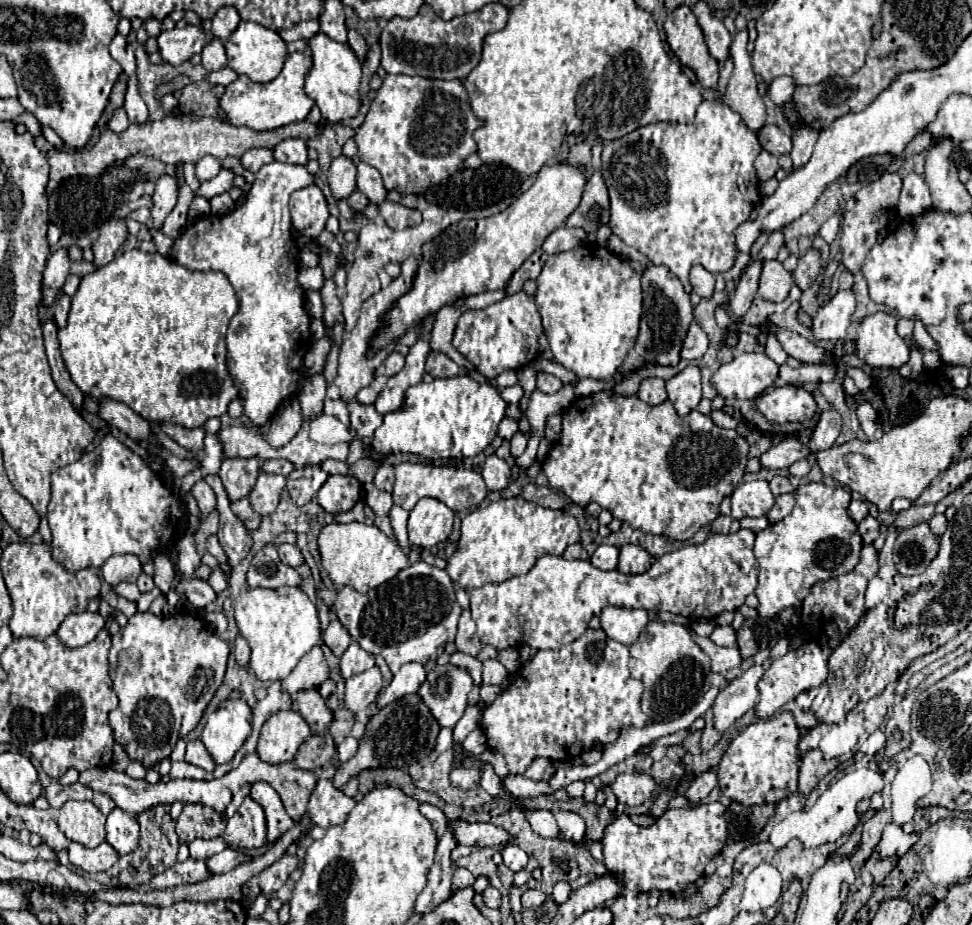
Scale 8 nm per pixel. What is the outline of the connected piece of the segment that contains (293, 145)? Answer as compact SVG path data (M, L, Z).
M288 138L282 140L280 144L274 146L274 158L278 162L288 162L288 164L306 164L308 156L306 156L306 142L300 138Z

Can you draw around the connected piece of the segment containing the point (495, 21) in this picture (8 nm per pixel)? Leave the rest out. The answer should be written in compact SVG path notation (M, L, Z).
M428 4L414 18L392 18L380 34L382 66L392 74L428 76L442 80L464 80L480 62L484 38L498 32L508 22L508 10L502 4L488 4L480 12L464 14L454 20L442 20Z

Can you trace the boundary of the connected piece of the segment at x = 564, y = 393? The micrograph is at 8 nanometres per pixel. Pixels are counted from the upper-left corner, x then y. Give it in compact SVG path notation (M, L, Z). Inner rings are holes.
M564 386L556 394L544 394L540 390L532 392L532 396L528 400L528 408L526 408L526 418L530 422L530 438L528 438L528 446L526 446L524 454L516 458L518 466L528 468L534 464L538 444L544 438L546 418L566 410L572 404L572 400L574 400L574 388L572 386Z

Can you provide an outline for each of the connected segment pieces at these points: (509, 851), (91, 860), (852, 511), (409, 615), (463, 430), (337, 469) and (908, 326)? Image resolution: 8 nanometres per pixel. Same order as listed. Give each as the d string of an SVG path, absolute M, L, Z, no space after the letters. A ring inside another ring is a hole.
M506 844L504 850L502 850L502 856L504 856L504 864L512 870L512 872L520 872L526 868L526 862L528 862L528 856L522 848L514 846L514 844Z
M70 842L70 846L68 846L68 856L70 856L70 862L72 862L76 868L82 868L82 870L88 872L88 874L104 872L104 870L112 868L112 864L118 860L116 850L114 850L108 842L102 842L102 844L96 846L96 848L84 848L82 844Z
M852 494L852 502L850 502L850 506L848 506L848 514L850 514L850 518L858 524L860 520L864 520L866 516L868 516L868 504L866 504L866 500L862 500L860 496L856 496L856 494Z
M424 560L400 570L398 576L384 586L386 588L372 590L372 600L368 594L360 594L354 588L344 586L338 592L336 616L352 640L356 640L372 656L382 656L392 674L396 674L402 664L426 664L440 648L446 646L446 642L452 642L462 608L456 602L454 582L448 572Z
M458 374L454 378L434 378L430 384L420 382L406 390L404 408L384 416L384 424L376 430L376 436L370 440L370 446L380 454L410 452L426 458L468 458L480 454L494 440L498 424L504 416L506 402L492 384L476 382L466 374Z
M326 460L322 464L322 470L328 472L330 476L336 476L336 474L348 474L348 464L346 462L340 462L340 460Z
M898 318L898 334L908 342L912 344L914 342L914 322L912 320L904 320L904 318Z

